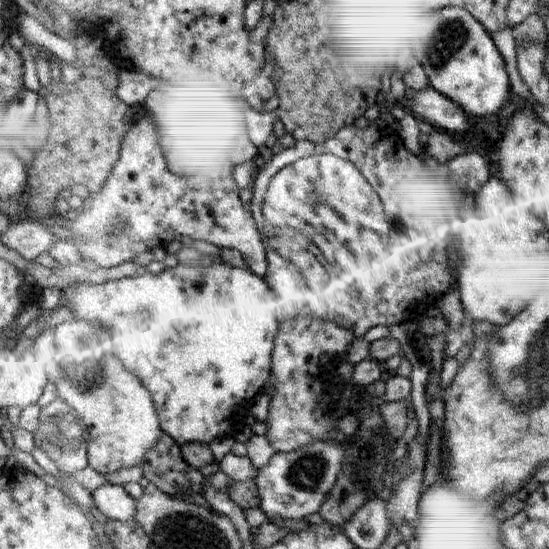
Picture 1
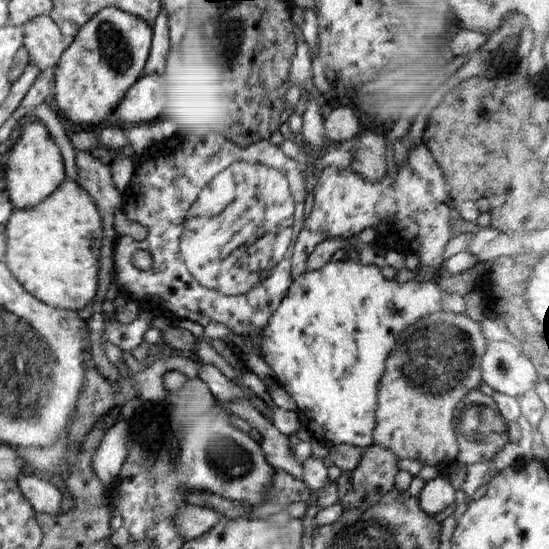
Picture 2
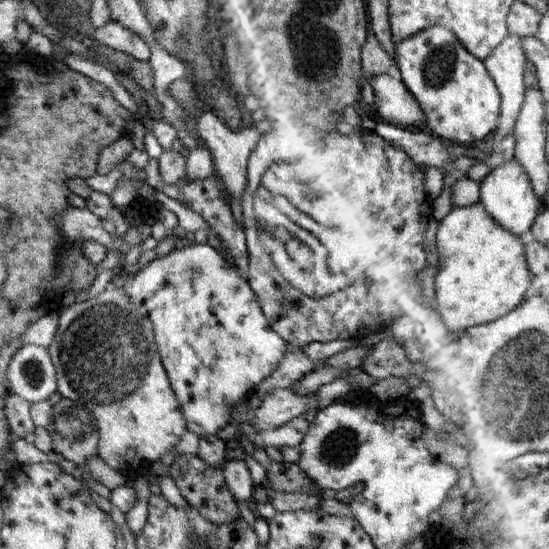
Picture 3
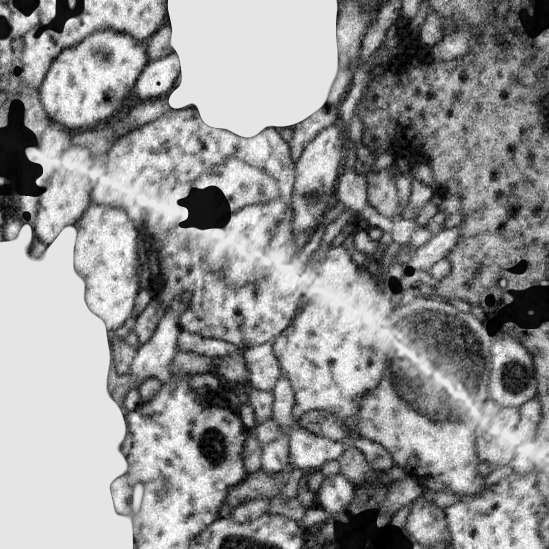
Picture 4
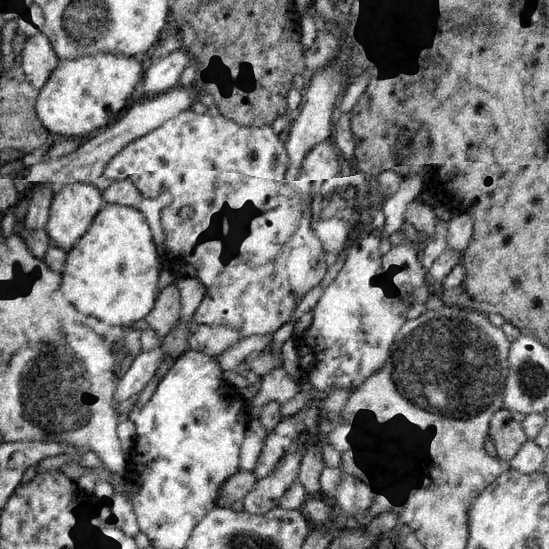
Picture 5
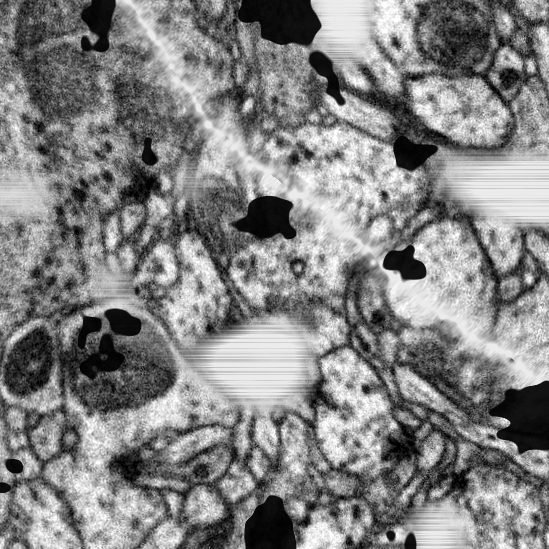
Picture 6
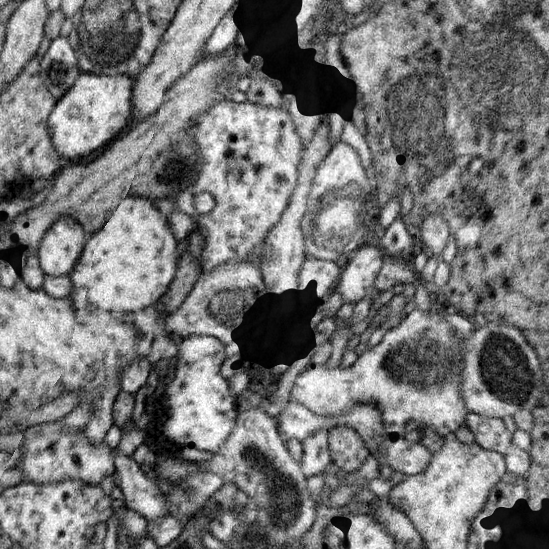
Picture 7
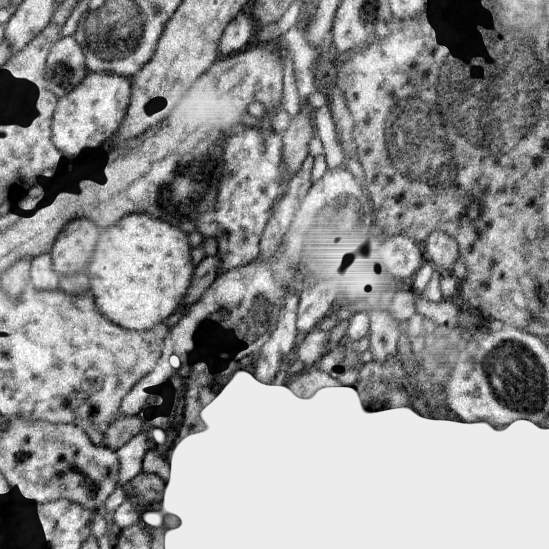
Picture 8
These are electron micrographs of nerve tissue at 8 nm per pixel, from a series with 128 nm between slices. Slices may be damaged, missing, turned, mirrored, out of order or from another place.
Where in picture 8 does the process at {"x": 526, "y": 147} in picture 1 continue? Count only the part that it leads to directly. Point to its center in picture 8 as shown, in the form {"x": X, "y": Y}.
{"x": 72, "y": 251}

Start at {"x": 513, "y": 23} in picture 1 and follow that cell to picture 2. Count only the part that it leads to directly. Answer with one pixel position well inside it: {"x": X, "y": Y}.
{"x": 31, "y": 2}

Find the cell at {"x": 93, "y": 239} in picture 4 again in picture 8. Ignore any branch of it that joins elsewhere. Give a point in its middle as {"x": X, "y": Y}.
{"x": 141, "y": 268}

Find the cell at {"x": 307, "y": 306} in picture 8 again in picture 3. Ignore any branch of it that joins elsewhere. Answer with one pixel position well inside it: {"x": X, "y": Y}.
{"x": 379, "y": 207}

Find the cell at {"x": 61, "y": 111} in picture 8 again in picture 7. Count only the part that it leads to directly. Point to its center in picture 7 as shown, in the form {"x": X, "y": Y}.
{"x": 96, "y": 111}

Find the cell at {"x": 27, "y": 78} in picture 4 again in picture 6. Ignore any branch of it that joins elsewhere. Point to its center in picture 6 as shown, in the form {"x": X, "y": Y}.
{"x": 506, "y": 74}

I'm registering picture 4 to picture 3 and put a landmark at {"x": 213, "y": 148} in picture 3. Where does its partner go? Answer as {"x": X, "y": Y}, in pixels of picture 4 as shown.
{"x": 328, "y": 157}

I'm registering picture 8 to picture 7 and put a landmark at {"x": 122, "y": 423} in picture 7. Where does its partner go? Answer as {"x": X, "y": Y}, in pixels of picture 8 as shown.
{"x": 118, "y": 440}

